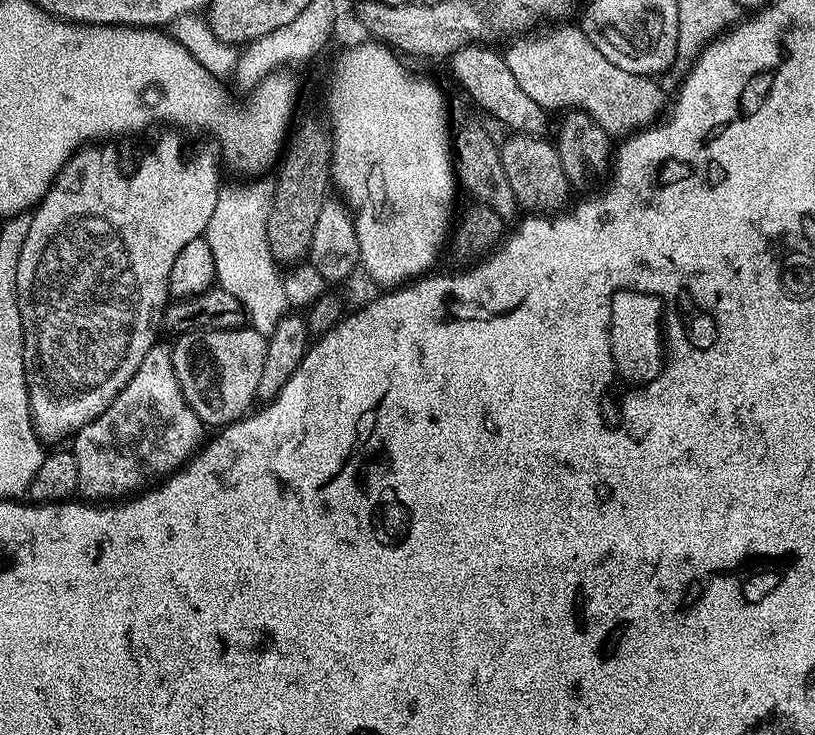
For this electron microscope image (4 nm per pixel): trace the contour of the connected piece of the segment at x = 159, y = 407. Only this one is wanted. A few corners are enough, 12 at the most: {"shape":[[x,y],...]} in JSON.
{"shape":[[153,343],[70,451],[85,501],[131,497],[205,443]]}

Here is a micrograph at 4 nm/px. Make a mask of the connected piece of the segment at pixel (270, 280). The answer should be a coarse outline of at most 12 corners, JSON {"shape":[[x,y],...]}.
{"shape":[[276,180],[221,187],[216,284],[267,338],[289,311],[268,245]]}

